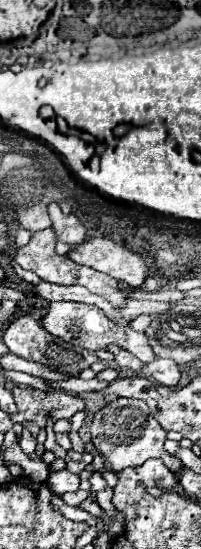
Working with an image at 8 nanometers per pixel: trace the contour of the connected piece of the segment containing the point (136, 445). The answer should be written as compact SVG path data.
M114 399L112 403L108 403L106 407L102 407L90 427L92 433L92 443L98 449L100 455L104 455L112 467L114 473L126 469L126 467L138 467L140 463L144 463L150 457L158 457L162 459L162 463L168 469L180 469L182 463L178 457L166 453L164 449L164 441L166 441L166 431L156 423L156 419L152 417L148 405L144 401L136 401L136 399Z

